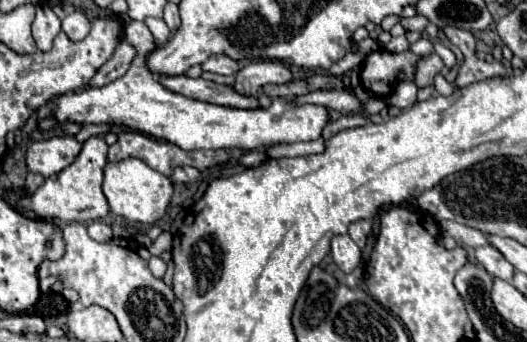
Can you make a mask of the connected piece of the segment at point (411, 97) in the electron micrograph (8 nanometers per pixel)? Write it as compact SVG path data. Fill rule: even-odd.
M403 82L395 88L395 94L389 96L389 104L395 108L409 108L417 102L417 86L413 82Z

